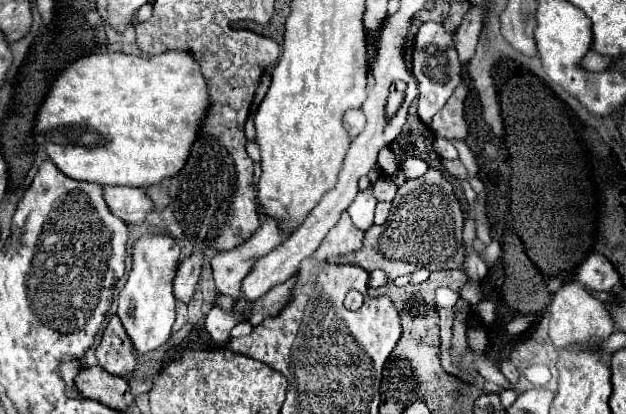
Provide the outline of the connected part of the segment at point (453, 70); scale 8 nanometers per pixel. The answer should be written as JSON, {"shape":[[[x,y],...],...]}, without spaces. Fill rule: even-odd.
{"shape":[[[424,22],[412,44],[412,74],[418,80],[418,116],[424,124],[432,124],[432,118],[436,112],[440,112],[446,104],[446,100],[452,96],[454,88],[460,82],[460,62],[458,54],[452,42],[452,36],[444,32],[442,24],[438,22]]]}

